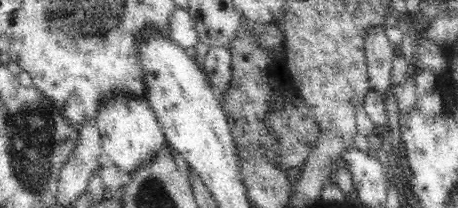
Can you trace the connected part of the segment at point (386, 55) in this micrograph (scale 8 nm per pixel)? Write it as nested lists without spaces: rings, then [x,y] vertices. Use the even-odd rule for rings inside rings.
[[[381,27],[368,29],[368,37],[365,40],[365,54],[367,72],[369,73],[369,87],[376,93],[386,93],[386,89],[390,85],[394,50],[384,29]]]

